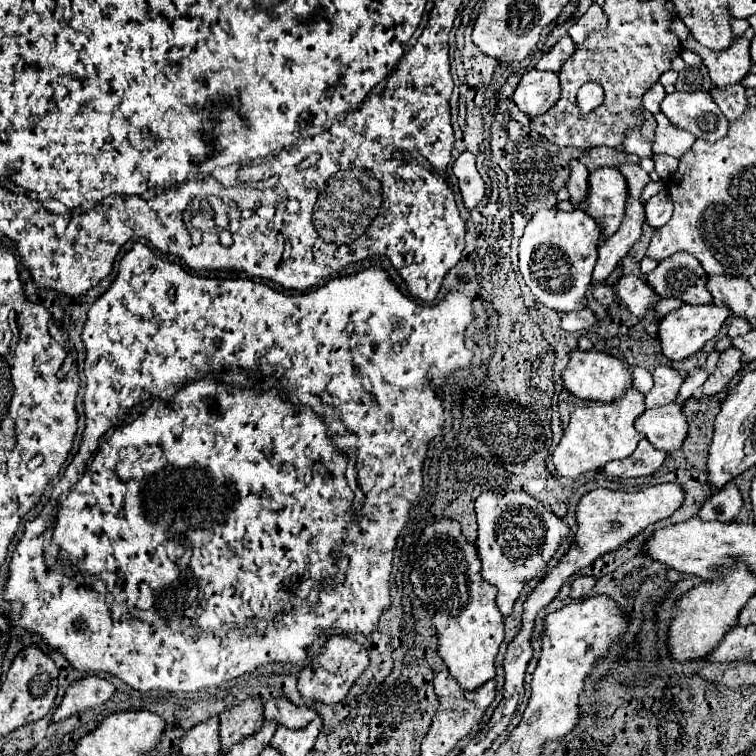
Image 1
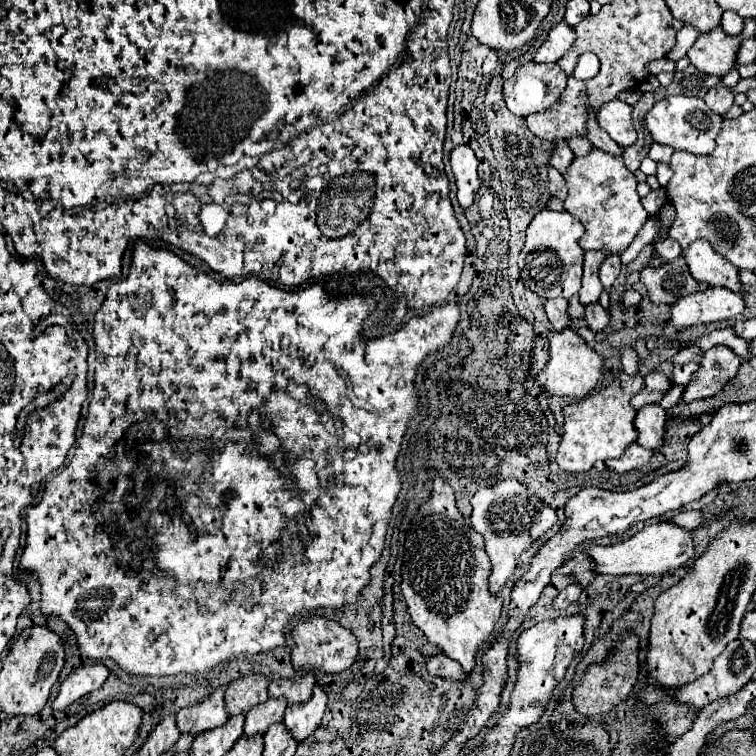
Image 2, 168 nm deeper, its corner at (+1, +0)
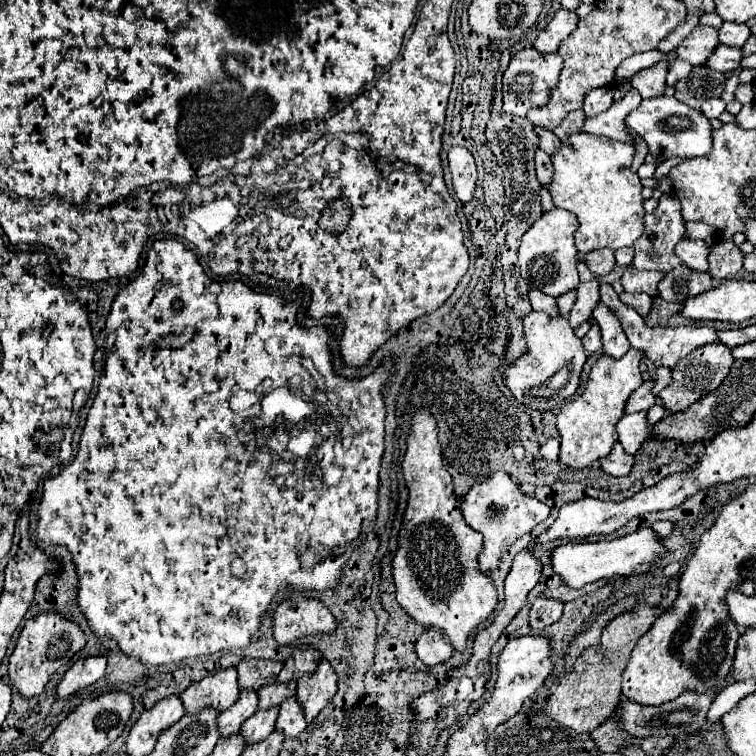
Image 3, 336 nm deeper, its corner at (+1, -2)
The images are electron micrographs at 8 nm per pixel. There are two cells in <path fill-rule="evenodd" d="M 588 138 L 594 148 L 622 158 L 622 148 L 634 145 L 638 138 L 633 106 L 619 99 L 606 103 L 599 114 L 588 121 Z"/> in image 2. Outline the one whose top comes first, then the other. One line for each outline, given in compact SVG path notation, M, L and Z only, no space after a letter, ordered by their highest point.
M612 99L601 107L594 117L601 129L618 143L621 148L630 147L637 141L638 133L634 124L633 106L619 99Z
M592 118L588 121L588 138L593 147L607 153L610 156L622 158L623 150L615 143L605 130L599 127L597 120Z

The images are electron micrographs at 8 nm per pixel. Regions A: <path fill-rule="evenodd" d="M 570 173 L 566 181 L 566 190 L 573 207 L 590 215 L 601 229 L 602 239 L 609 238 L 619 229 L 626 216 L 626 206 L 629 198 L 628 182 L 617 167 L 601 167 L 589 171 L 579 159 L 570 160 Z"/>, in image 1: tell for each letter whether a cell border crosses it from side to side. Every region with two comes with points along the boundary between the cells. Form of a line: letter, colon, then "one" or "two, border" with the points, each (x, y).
A: two, border (589, 171), (586, 180), (588, 182), (588, 191), (581, 201), (573, 204)

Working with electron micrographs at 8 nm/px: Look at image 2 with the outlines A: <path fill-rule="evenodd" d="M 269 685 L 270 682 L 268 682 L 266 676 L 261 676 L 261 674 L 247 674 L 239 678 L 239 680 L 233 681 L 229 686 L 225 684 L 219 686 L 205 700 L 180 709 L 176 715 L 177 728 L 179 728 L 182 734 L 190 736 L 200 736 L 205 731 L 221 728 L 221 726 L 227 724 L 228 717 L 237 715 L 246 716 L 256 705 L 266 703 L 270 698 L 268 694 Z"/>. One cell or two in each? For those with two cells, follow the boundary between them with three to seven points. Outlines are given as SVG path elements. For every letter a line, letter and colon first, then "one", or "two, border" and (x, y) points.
A: two, border (227, 686), (223, 693), (223, 701), (224, 711), (228, 716)

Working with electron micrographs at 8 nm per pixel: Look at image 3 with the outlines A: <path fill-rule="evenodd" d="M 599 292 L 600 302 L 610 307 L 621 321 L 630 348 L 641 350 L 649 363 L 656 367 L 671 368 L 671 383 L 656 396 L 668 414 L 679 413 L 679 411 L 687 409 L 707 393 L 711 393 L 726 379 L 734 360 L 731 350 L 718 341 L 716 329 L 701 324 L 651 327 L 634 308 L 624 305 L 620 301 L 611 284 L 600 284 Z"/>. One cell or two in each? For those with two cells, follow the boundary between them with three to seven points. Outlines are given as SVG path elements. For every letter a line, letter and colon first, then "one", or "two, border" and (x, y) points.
A: two, border (717, 341), (702, 344), (691, 350), (686, 355), (683, 355), (672, 368)

